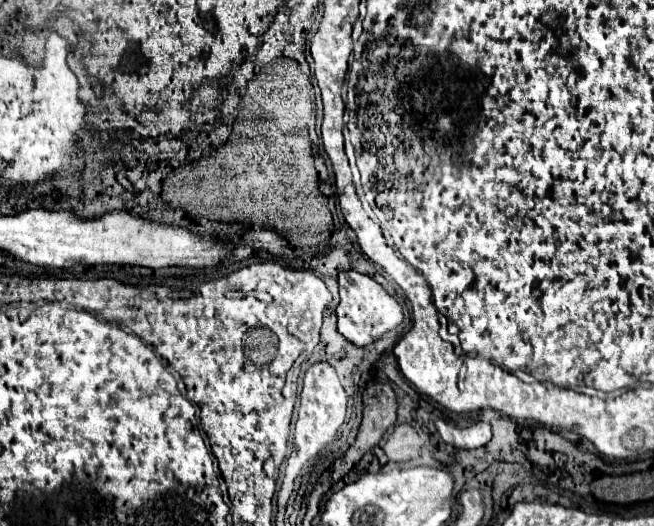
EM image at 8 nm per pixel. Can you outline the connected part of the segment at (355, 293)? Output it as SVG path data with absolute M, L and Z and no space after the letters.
M344 271L338 275L338 283L340 283L340 303L336 307L338 331L356 347L366 347L378 341L384 333L392 331L402 323L404 319L402 307L372 277L362 275L358 271Z

